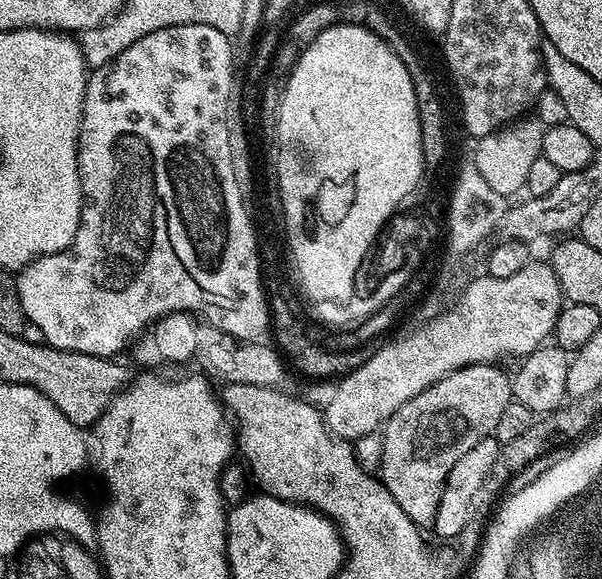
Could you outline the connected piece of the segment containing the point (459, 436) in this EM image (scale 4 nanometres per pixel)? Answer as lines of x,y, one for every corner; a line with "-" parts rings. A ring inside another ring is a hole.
477,363
471,367
461,367
448,373
431,387
426,387
424,393
412,397
392,417
386,420
380,431
382,440
382,465
380,478
382,484
392,493
396,505
408,513
410,520
416,526
430,529
434,526
434,518
442,503
442,494
446,488
447,479
455,474
460,457
485,439
491,438
496,429
496,421
500,421
504,409
512,402
512,379
501,371
501,366
488,363

